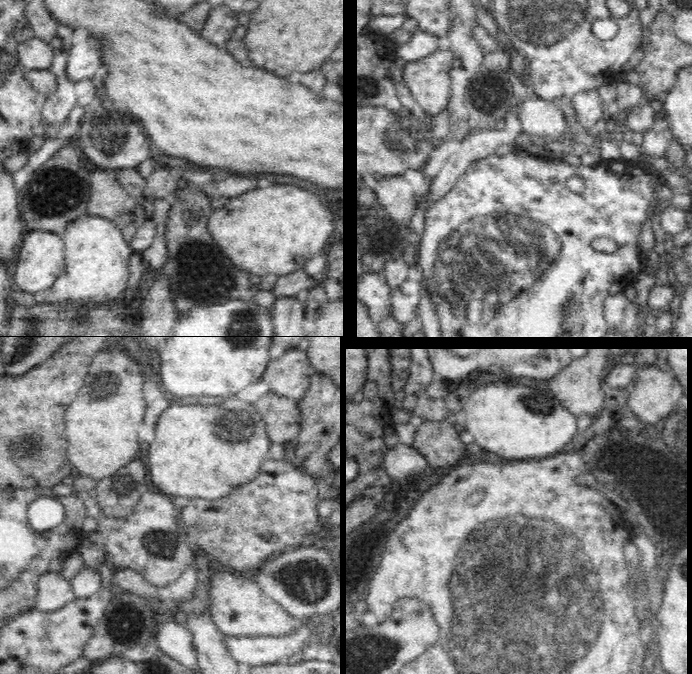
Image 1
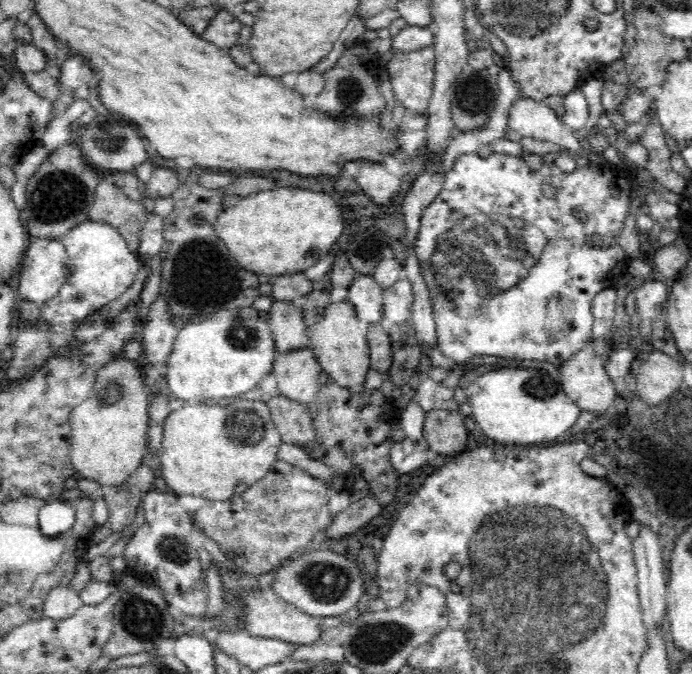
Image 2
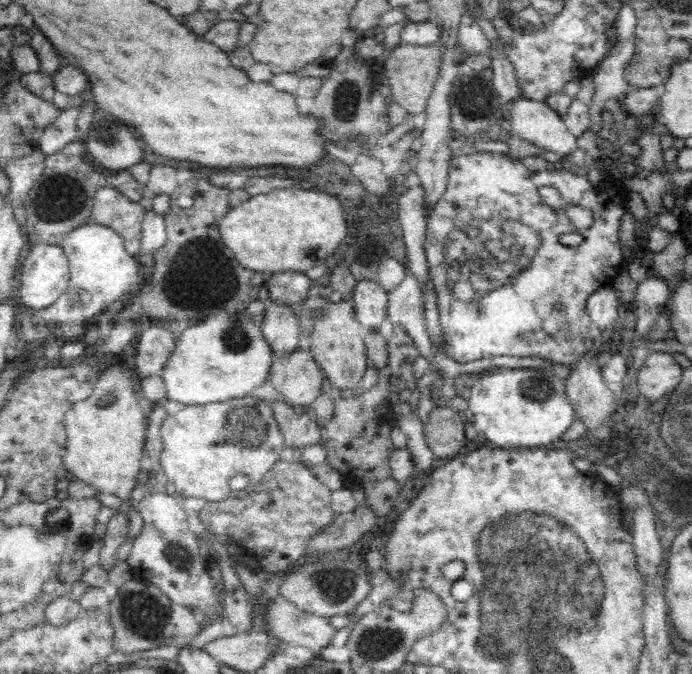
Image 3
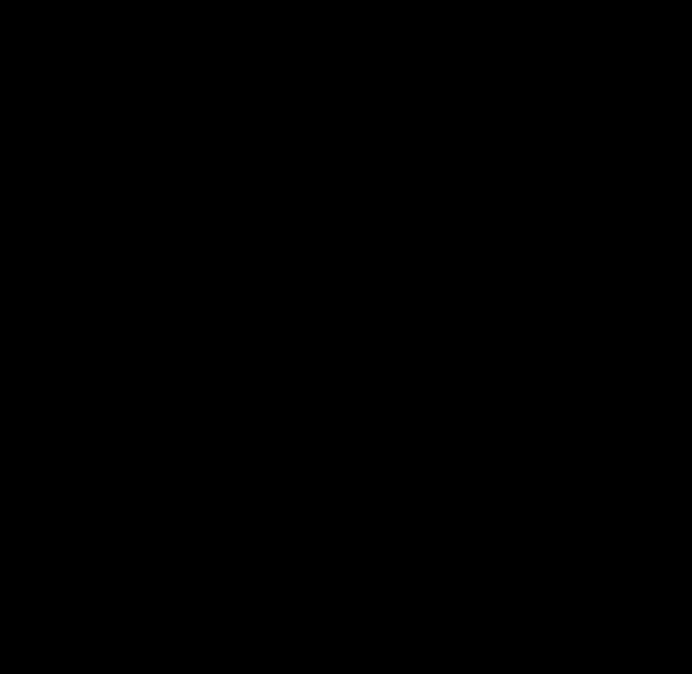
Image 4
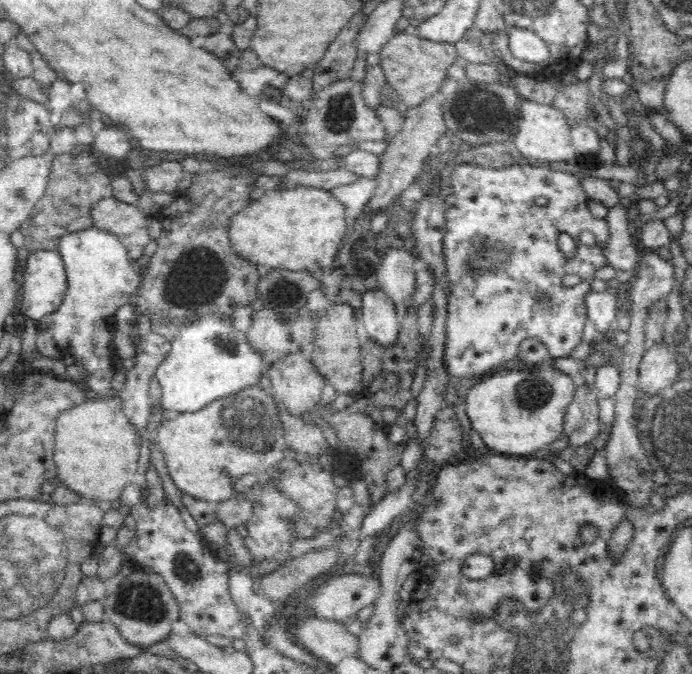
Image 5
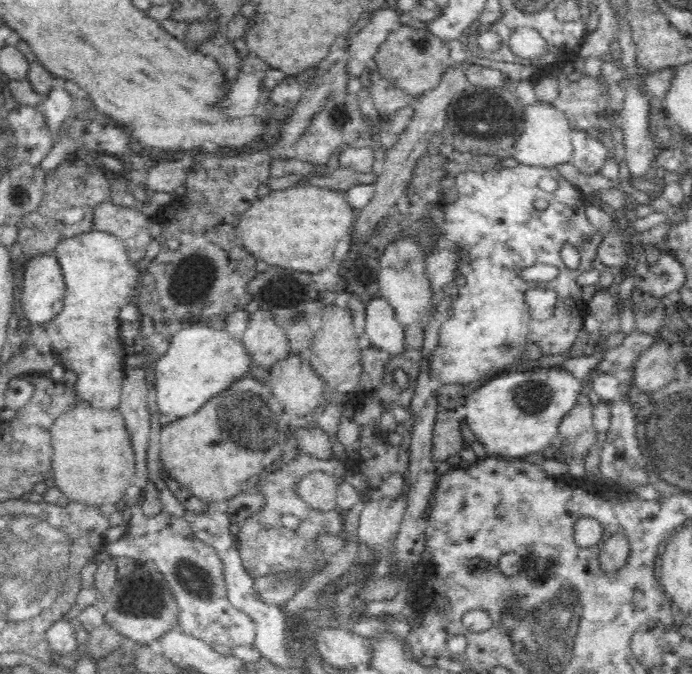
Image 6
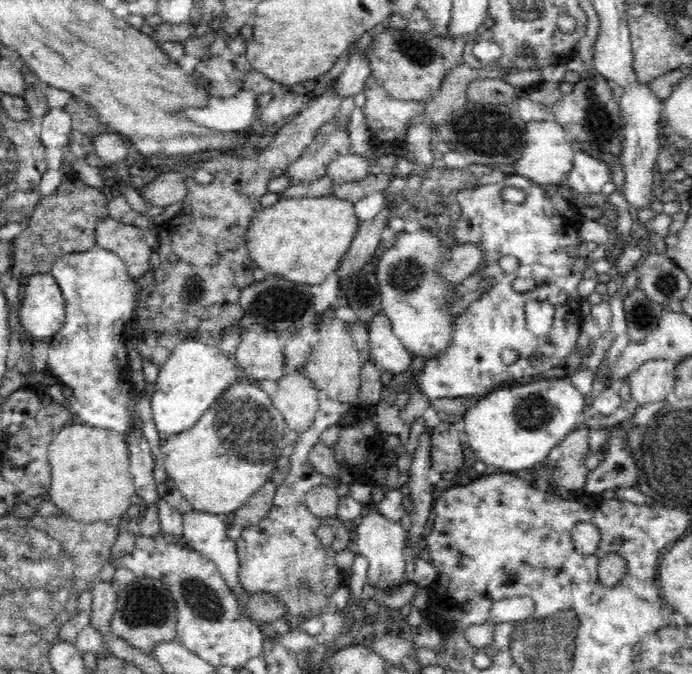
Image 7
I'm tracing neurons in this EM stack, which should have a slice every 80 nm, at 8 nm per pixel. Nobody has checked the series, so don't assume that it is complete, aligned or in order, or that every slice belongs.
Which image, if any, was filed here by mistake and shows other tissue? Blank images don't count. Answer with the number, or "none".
none

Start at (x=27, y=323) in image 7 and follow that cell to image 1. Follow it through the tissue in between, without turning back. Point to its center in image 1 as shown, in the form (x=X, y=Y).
(x=41, y=258)

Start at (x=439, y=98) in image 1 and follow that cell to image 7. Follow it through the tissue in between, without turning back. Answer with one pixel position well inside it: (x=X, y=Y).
(x=411, y=67)

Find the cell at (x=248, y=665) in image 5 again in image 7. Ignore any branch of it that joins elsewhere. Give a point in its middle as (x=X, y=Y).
(x=178, y=660)

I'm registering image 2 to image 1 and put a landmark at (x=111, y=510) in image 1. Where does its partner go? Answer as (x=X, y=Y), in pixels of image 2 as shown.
(x=121, y=512)

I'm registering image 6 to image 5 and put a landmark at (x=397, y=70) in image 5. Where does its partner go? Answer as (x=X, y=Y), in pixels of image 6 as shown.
(x=397, y=70)

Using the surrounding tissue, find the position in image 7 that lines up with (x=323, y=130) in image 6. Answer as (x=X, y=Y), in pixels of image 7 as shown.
(x=322, y=142)

